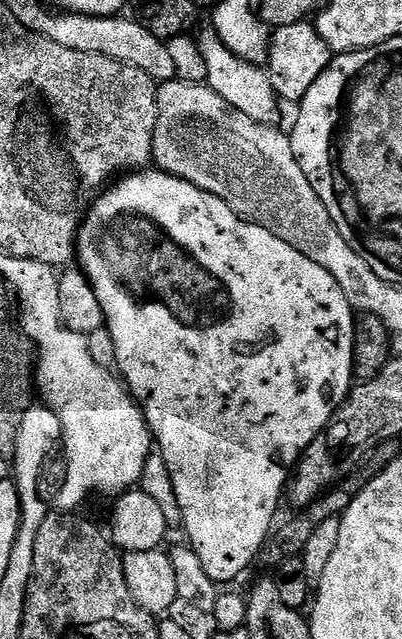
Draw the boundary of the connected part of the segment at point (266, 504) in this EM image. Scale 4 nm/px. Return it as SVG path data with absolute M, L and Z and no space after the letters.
M140 170L124 175L122 179L115 182L120 182L120 184L112 183L87 209L83 222L79 225L77 264L83 275L87 277L87 281L91 284L91 289L97 294L99 304L103 307L105 327L107 333L111 336L111 344L115 347L114 367L117 369L118 375L121 377L127 391L131 393L135 403L142 408L143 417L147 419L147 428L151 431L152 441L157 445L158 455L163 456L165 458L165 466L169 466L169 478L173 478L173 490L177 490L177 506L183 515L181 528L187 531L187 536L191 539L188 540L189 546L197 554L197 558L201 558L201 566L205 566L205 574L209 574L209 578L215 581L216 585L227 586L223 584L237 579L251 563L253 565L256 563L264 544L267 543L272 535L273 527L271 528L271 523L275 520L275 511L279 508L279 500L281 504L285 496L285 489L289 483L289 471L287 472L287 468L294 469L298 465L299 457L302 456L304 450L326 430L328 424L331 423L331 419L335 417L335 411L347 401L347 396L353 387L355 374L356 313L353 311L350 302L345 298L345 294L341 294L341 286L337 286L333 274L329 274L329 270L325 270L325 266L317 266L317 262L313 262L313 258L305 258L300 252L293 250L293 246L289 246L289 242L281 242L281 238L277 238L277 234L269 234L269 230L265 230L256 224L250 224L242 216L238 216L219 196L209 194L205 190L201 190L197 186L193 186L176 176L171 176L162 170L151 171Z

